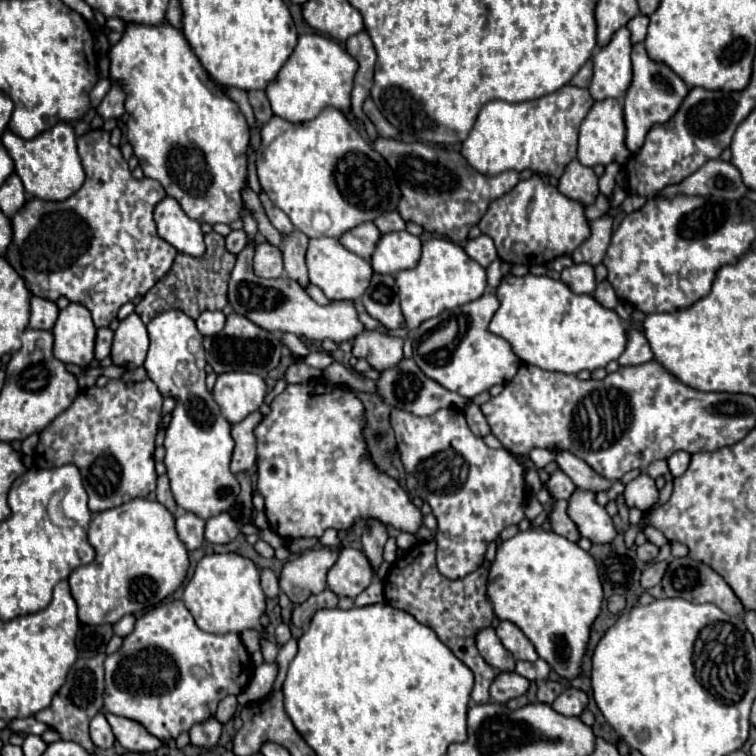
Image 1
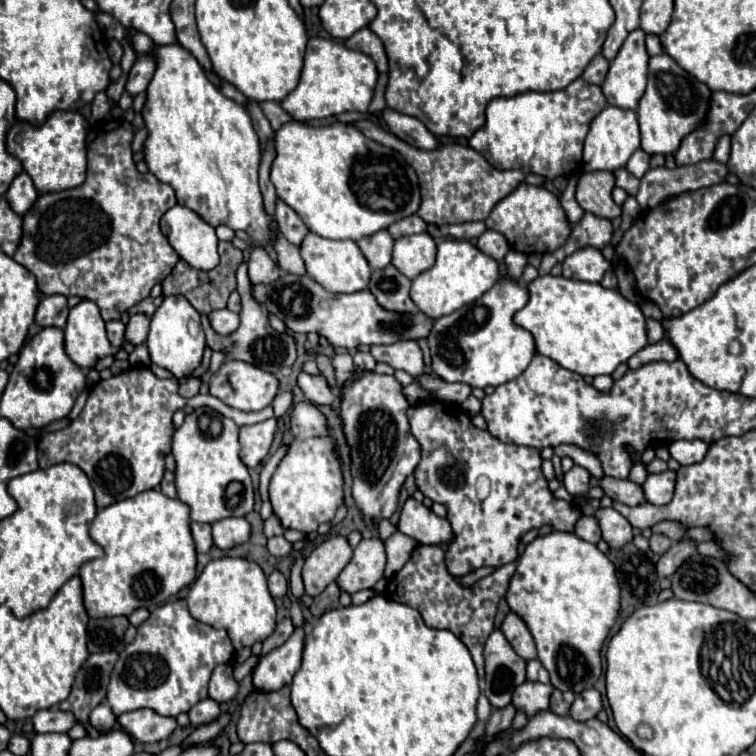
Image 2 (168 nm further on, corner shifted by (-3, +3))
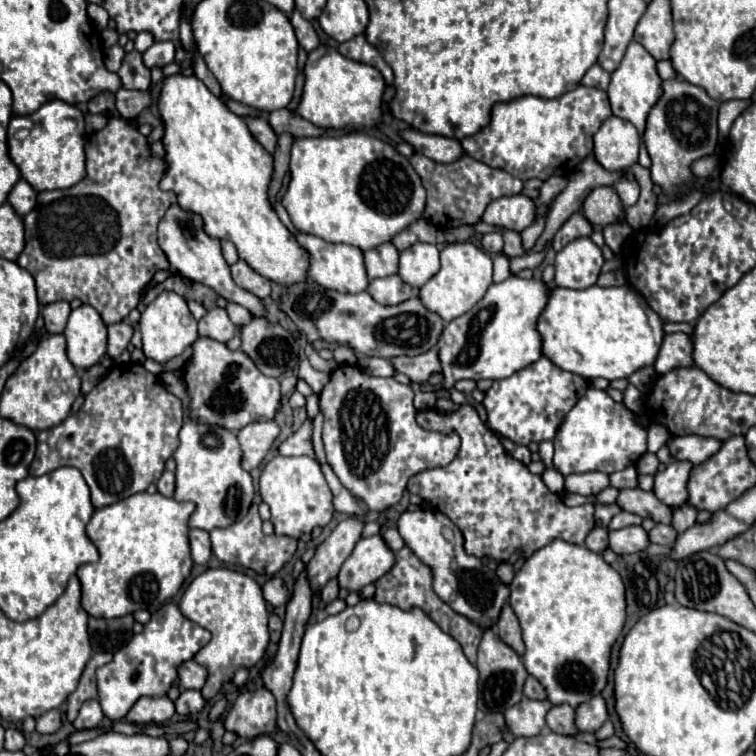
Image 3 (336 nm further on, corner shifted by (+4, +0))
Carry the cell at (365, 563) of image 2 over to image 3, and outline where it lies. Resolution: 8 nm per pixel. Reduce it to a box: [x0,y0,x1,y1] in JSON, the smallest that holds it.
[338,534,394,592]

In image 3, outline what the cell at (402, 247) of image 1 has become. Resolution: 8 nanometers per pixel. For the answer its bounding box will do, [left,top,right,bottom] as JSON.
[398,242,440,288]

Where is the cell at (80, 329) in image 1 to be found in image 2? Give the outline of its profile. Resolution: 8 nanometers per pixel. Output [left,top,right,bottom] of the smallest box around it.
[63,299,117,369]

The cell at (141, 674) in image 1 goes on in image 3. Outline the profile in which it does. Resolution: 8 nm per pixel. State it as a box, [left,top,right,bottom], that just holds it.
[98,602,210,720]

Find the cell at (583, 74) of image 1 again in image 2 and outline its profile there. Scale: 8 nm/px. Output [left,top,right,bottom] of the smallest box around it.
[583,55,609,85]

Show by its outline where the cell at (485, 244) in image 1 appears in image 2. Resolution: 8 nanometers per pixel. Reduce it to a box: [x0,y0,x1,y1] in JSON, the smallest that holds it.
[477,229,511,261]

